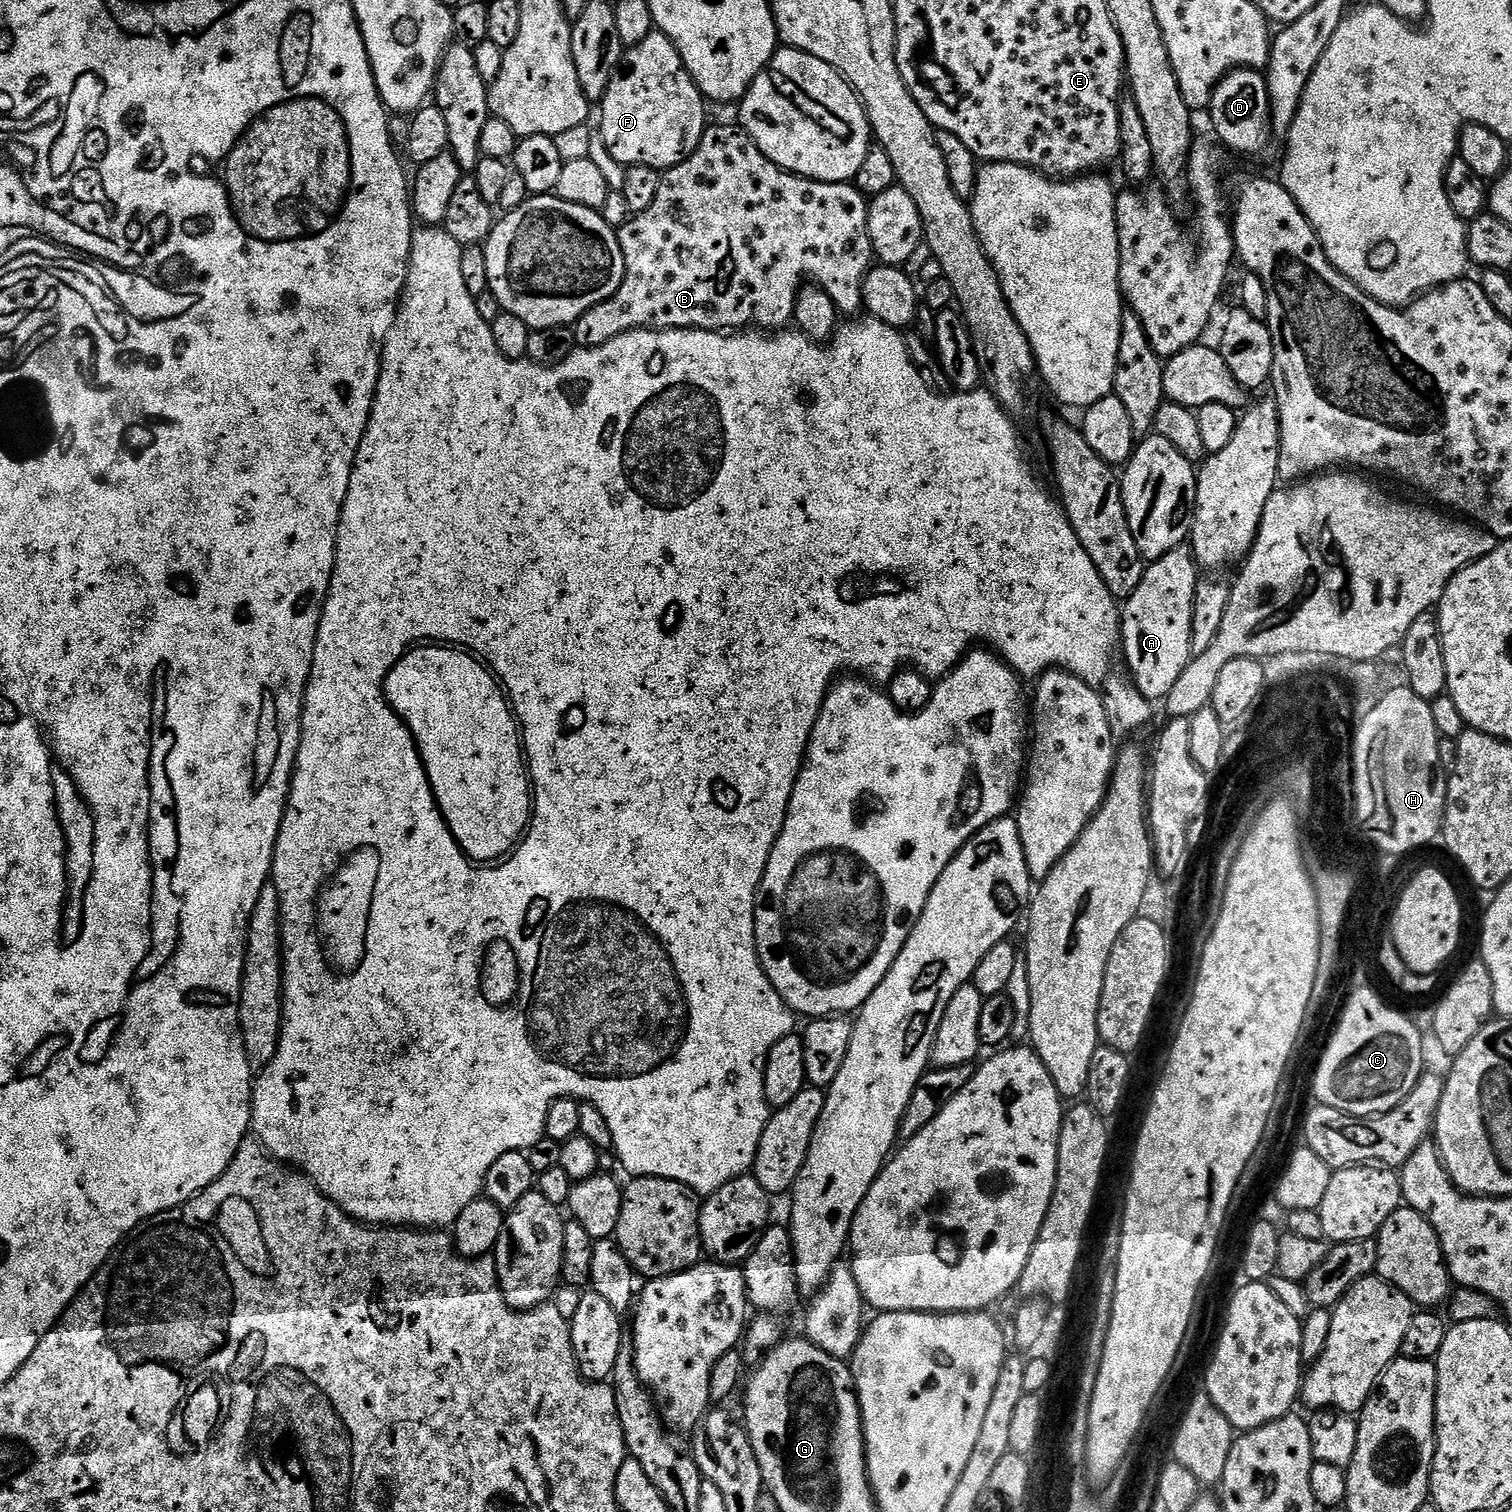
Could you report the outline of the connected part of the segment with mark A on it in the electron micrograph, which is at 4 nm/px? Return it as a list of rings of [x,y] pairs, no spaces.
[[[1191,547],[1172,548],[1165,556],[1151,561],[1145,567],[1142,582],[1123,601],[1122,615],[1118,620],[1118,636],[1122,641],[1122,648],[1124,644],[1124,660],[1132,671],[1131,683],[1147,700],[1159,702],[1167,698],[1170,690],[1174,690],[1174,682],[1178,682],[1182,670],[1186,670],[1188,661],[1193,657],[1190,646],[1190,618],[1197,579],[1198,565]]]

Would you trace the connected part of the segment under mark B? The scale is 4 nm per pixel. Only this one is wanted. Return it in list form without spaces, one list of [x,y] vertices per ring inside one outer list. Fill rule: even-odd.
[[[733,126],[733,128],[712,128],[709,127],[705,131],[704,135],[700,137],[698,143],[689,151],[688,155],[684,157],[684,161],[680,164],[675,164],[672,168],[667,169],[661,175],[660,185],[658,186],[658,192],[654,194],[654,200],[650,202],[650,206],[644,212],[637,212],[631,218],[625,222],[621,228],[618,228],[618,239],[620,242],[620,253],[624,259],[624,277],[620,285],[616,287],[616,292],[609,300],[602,301],[601,304],[596,304],[593,308],[587,308],[586,311],[576,319],[576,323],[572,328],[573,341],[579,347],[593,348],[594,346],[600,346],[606,342],[610,342],[610,338],[614,338],[618,334],[623,332],[635,332],[637,328],[704,328],[707,332],[724,332],[725,330],[780,330],[785,327],[793,319],[793,312],[795,310],[796,296],[802,287],[802,282],[808,281],[824,291],[836,306],[837,313],[844,314],[844,312],[852,312],[848,314],[856,314],[861,311],[862,301],[860,299],[860,286],[864,282],[864,276],[867,274],[869,268],[873,267],[874,257],[872,255],[872,243],[868,238],[868,205],[869,201],[864,195],[857,190],[855,183],[845,182],[842,184],[824,184],[820,180],[808,180],[805,176],[798,176],[794,172],[786,172],[784,169],[779,168],[774,162],[770,162],[760,153],[758,146],[748,136],[748,133],[741,130],[739,127]]]

